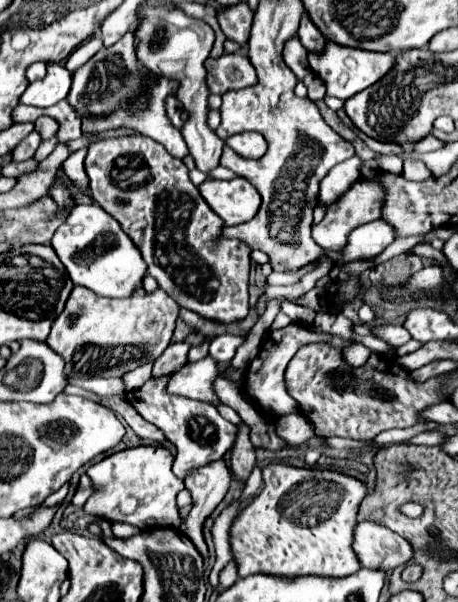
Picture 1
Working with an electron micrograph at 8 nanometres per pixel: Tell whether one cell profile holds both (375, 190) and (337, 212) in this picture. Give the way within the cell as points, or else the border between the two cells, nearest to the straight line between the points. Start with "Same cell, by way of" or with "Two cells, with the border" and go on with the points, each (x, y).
Same cell, by way of (355, 203)

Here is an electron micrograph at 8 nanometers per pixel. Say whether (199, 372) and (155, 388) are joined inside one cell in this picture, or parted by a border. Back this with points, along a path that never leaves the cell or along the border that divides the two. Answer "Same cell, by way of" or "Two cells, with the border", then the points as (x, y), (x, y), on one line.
Two cells, with the border (167, 378), (166, 389), (169, 394), (184, 396), (187, 398), (192, 398), (195, 400), (200, 400), (201, 402), (208, 402), (209, 404), (215, 405)

